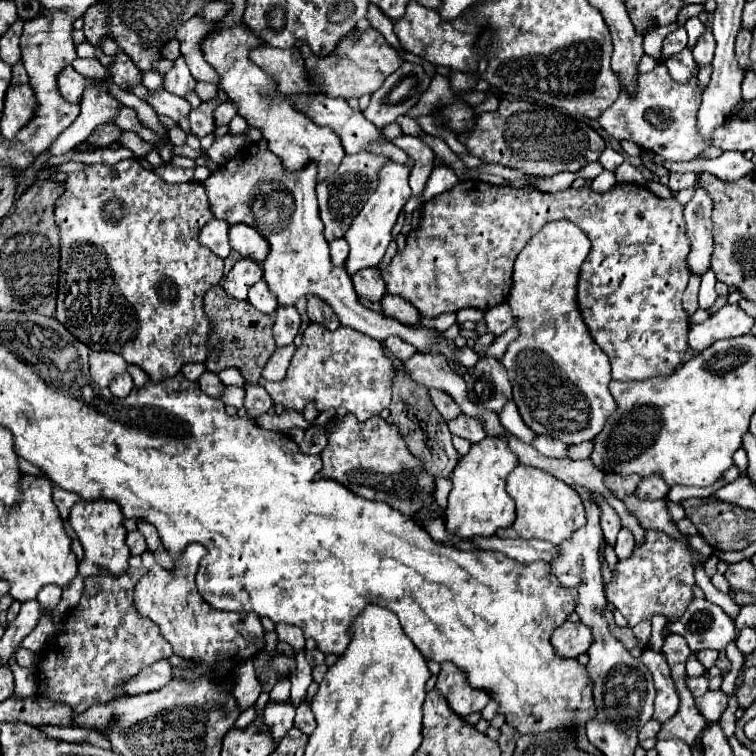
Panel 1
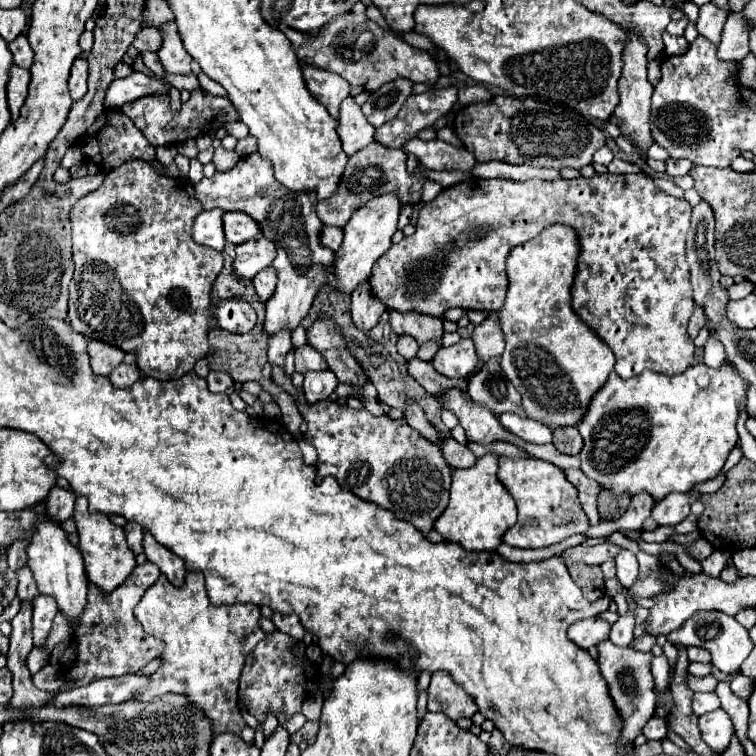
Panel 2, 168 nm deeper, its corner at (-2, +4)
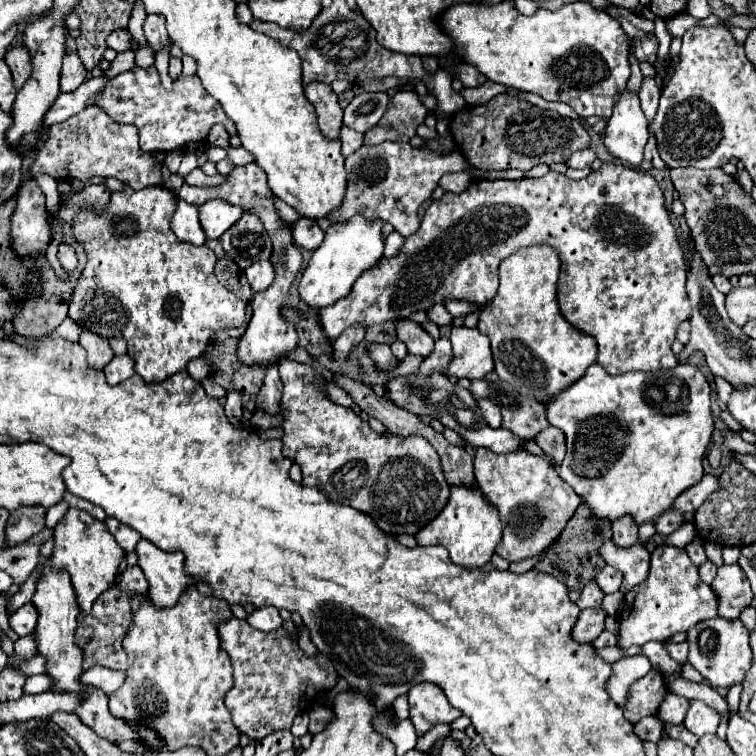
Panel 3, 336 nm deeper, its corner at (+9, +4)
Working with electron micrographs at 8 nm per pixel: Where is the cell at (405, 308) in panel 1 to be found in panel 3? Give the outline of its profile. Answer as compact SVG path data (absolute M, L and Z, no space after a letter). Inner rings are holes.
M412 320L398 322L398 338L408 346L410 354L428 358L434 350L434 338L420 324Z

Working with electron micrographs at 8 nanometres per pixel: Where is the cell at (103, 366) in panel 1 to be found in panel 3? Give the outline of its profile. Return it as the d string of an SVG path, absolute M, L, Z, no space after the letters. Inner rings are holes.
M84 330L80 336L80 346L88 352L88 364L90 368L104 368L112 358L114 358L114 350L110 348L106 338L100 338L94 332Z

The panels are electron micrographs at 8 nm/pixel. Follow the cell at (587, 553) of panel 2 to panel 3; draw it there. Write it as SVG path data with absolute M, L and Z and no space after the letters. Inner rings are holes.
M604 542L604 546L600 548L600 554L606 560L606 564L622 572L624 576L624 582L620 587L622 594L626 594L630 588L634 588L636 584L648 578L650 552L640 542L634 544L632 548L618 548L614 542Z

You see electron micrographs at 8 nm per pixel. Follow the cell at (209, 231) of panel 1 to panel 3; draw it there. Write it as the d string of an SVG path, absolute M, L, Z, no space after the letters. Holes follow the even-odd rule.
M178 200L176 212L170 220L170 228L184 242L192 242L198 246L206 242L206 234L200 226L200 220L198 220L198 208L194 204L184 202L184 200Z

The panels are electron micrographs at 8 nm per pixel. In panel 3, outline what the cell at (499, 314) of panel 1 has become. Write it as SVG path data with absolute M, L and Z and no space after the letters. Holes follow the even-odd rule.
M452 326L450 342L452 342L454 358L450 360L448 368L442 372L444 376L476 380L476 378L484 378L488 372L494 370L490 340L478 328Z

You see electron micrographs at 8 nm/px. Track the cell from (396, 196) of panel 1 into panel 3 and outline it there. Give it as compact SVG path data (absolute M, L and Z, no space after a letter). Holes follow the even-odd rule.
M352 216L346 224L330 226L324 242L316 248L306 270L302 272L302 278L298 284L300 300L310 308L324 308L348 296L354 282L360 278L360 274L372 268L384 254L382 226L384 222L376 220L374 224L370 224L362 216Z

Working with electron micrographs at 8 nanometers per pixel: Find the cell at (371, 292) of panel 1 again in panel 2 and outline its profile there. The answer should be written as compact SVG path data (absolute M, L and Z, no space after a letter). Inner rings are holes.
M369 282L359 284L359 288L351 294L351 298L353 298L351 318L357 328L371 330L379 322L381 314L387 310L385 304L369 290Z

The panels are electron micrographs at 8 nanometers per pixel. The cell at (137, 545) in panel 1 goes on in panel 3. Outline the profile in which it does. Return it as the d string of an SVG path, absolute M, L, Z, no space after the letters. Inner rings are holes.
M106 518L106 526L108 526L108 530L112 532L112 536L116 538L116 542L126 550L126 552L132 552L134 548L136 548L136 544L138 544L138 540L142 538L134 528L128 528L126 524L120 524L120 520L116 520L116 518Z

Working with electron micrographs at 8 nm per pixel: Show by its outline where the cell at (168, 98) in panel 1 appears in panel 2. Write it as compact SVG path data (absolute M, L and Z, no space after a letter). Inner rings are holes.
M155 52L143 54L143 64L151 70L151 74L135 72L127 78L113 80L105 94L105 108L121 106L125 102L133 102L137 98L149 96L149 94L169 94L171 84L165 78L165 70L159 64L159 58Z

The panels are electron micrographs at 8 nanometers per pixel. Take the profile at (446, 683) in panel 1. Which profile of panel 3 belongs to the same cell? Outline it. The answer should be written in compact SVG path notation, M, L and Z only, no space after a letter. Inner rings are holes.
M416 684L408 692L408 706L410 706L410 716L416 732L422 736L426 734L432 726L436 724L450 724L456 718L460 718L460 710L452 708L436 688L436 684Z

